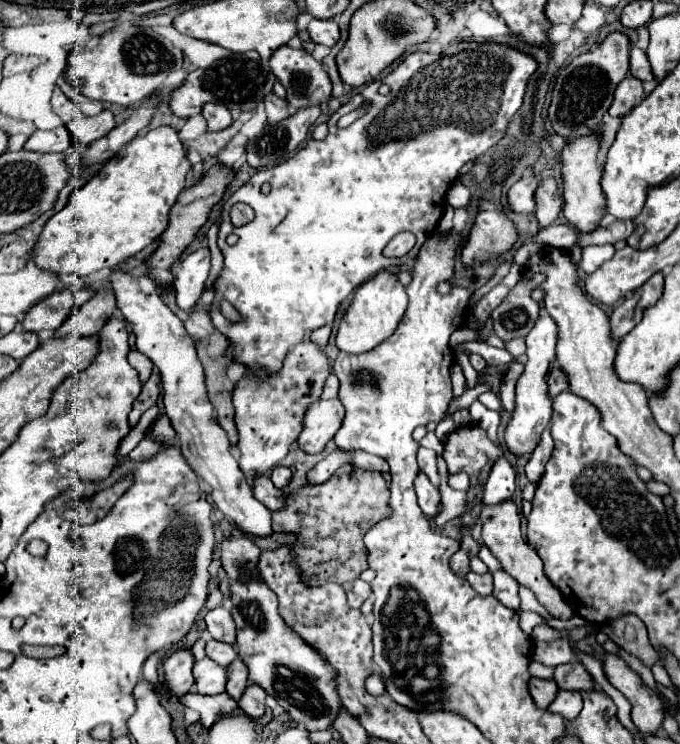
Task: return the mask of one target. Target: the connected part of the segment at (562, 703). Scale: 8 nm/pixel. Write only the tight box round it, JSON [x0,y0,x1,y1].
[549,691,583,719]

